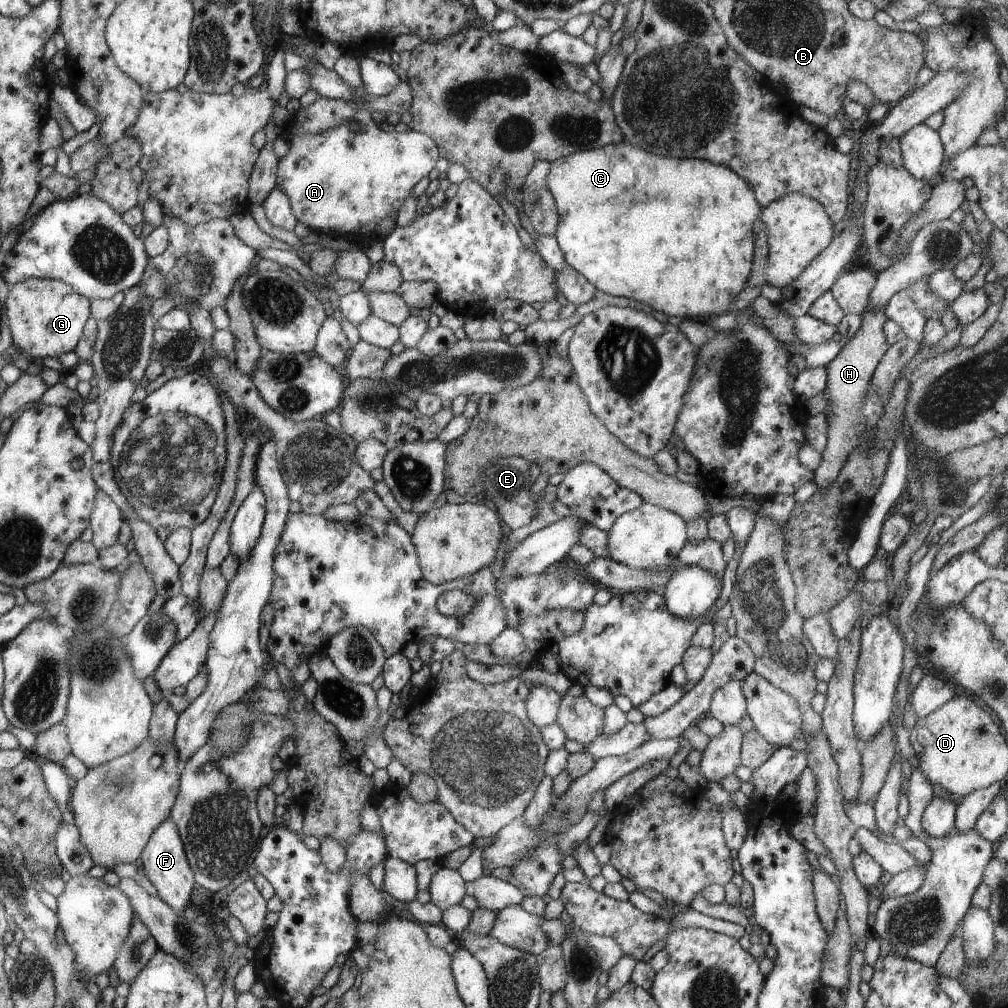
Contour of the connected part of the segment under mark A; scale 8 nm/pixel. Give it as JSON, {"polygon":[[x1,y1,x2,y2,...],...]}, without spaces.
{"polygon":[[358,110,354,119,360,126,358,132,350,130,350,124,345,123,319,134,310,134,292,123,288,134,290,150,278,160,276,170,276,184,289,199,297,222,308,226,310,231,347,240,350,234,368,236,384,218,395,218,404,200,422,178,430,175,440,157,440,148,426,134,414,130,386,132,374,122,368,110]]}

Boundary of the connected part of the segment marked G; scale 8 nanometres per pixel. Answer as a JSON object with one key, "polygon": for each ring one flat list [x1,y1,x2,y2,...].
{"polygon":[[48,278,22,280,10,286,6,298,6,314,13,346,28,358,56,358,74,351,80,342,86,322,92,316,92,301,82,297,70,284]]}

